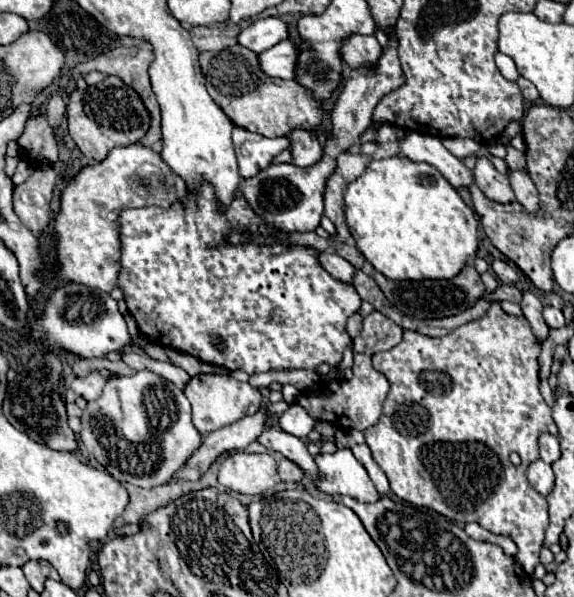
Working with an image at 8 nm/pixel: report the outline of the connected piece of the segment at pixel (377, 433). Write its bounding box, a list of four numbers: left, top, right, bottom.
[365,303,557,573]

